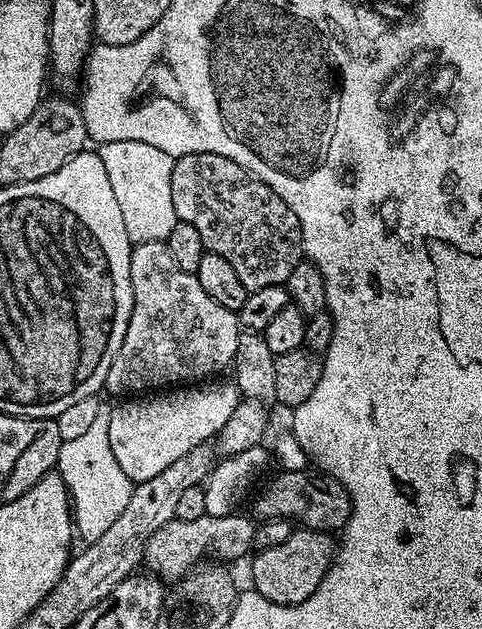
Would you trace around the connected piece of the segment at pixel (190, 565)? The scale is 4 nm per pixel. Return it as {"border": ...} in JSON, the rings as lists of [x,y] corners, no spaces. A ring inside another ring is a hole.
{"border":[[[234,511],[222,517],[204,516],[199,519],[183,519],[168,521],[151,539],[145,548],[144,564],[162,582],[176,583],[196,569],[206,559],[217,563],[237,561],[245,552],[253,549],[254,522],[248,516],[240,517],[240,512]]]}

